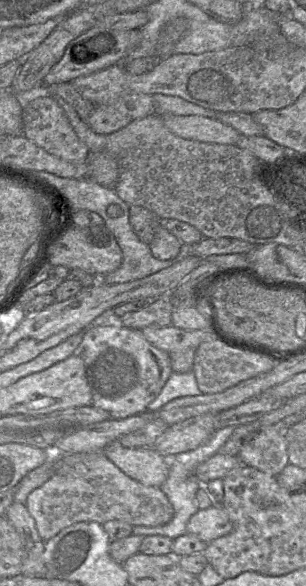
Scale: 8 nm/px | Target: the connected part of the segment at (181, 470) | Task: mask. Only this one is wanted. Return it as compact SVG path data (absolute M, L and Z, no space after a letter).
M227 426L218 429L213 433L208 441L206 441L204 444L200 445L196 449L174 454L173 456L165 456L168 458L169 473L166 481L162 484L160 488L173 508L173 517L166 524L159 526L134 526L131 534L141 536L161 535L170 537L173 540L181 535L186 534L186 526L189 519L199 510L195 497L196 492L198 491L198 489L201 488L201 486L204 486L194 476L194 469L197 465L216 454L229 439L233 431L233 426Z

